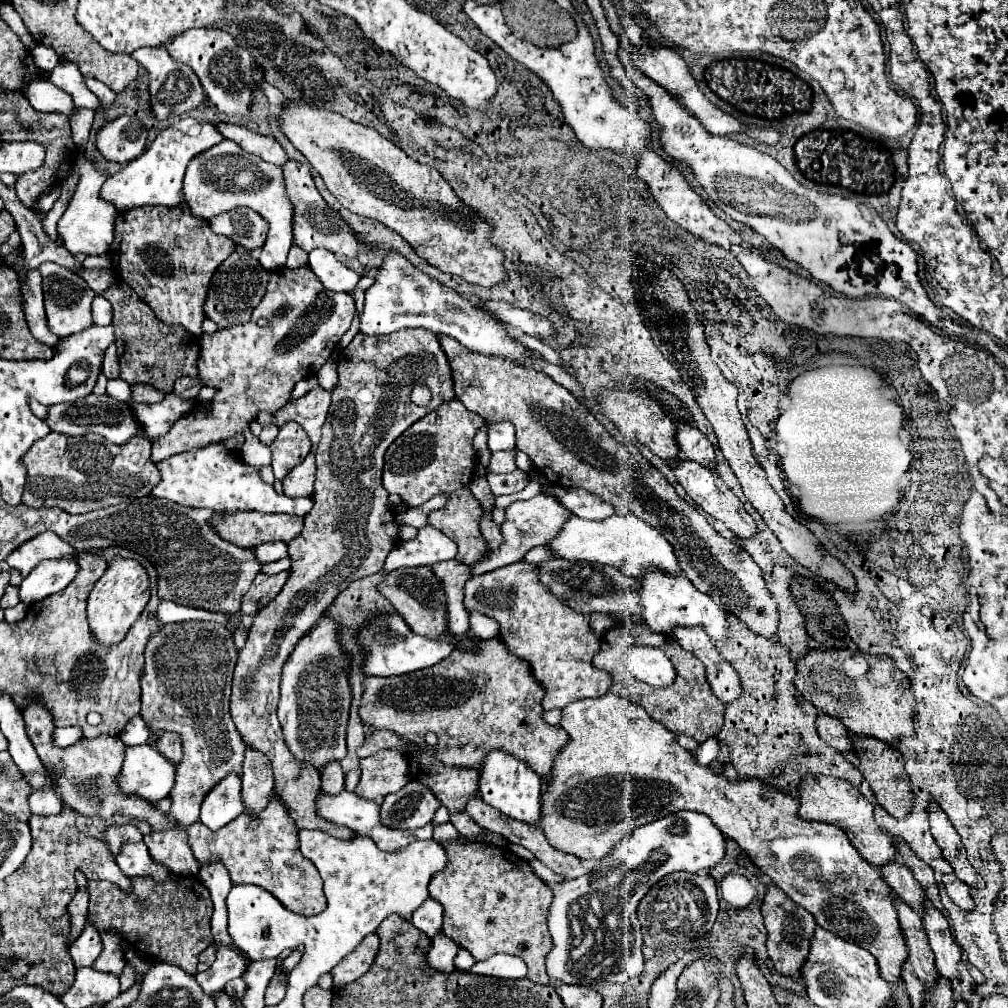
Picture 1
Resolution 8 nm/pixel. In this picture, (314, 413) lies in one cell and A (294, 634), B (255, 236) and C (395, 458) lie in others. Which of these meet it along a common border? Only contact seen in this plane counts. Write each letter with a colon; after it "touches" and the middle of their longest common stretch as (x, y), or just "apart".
A: touches (325, 419)
B: apart
C: apart

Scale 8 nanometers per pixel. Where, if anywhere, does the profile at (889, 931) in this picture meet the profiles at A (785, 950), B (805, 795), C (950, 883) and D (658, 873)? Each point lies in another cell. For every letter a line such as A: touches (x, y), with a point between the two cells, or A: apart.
A: touches (794, 901)
B: touches (838, 828)
C: apart
D: touches (663, 817)

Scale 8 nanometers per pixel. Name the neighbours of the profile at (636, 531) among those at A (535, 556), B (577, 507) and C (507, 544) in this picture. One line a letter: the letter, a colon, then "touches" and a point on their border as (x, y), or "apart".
A: touches (550, 550)
B: touches (591, 519)
C: touches (559, 530)

